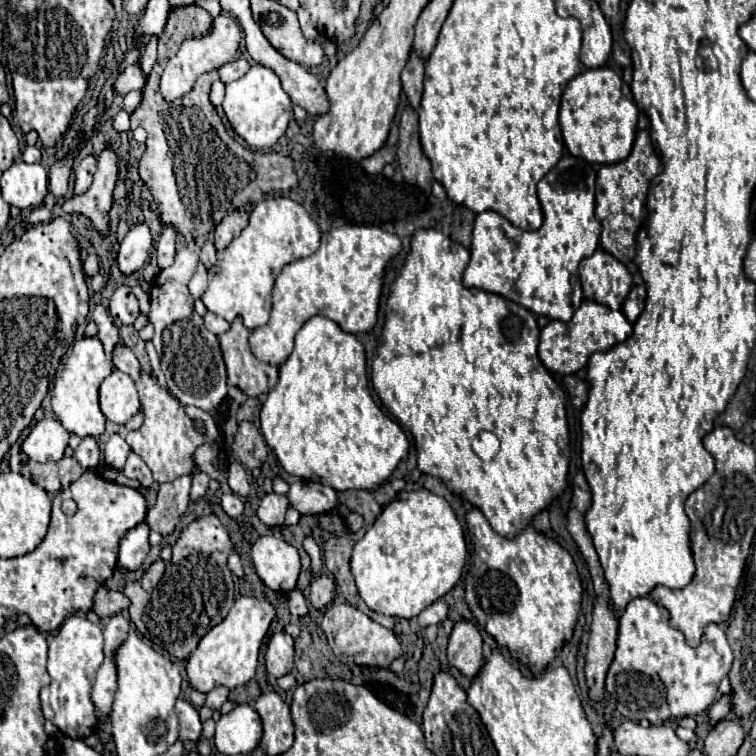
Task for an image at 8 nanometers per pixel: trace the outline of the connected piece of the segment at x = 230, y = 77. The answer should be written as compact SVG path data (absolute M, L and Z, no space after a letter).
M243 58L221 66L221 68L219 68L219 80L221 80L223 84L229 84L229 82L233 82L233 80L239 80L241 76L245 76L245 74L243 74L243 66L245 66L245 74L247 74L251 66L249 66L249 62L243 60Z

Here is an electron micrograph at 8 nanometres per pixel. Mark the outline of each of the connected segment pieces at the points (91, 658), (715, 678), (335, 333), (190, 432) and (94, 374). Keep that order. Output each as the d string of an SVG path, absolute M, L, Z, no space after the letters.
M69 616L49 642L47 672L51 684L41 690L41 706L47 720L51 720L65 736L85 738L97 730L97 718L89 698L91 684L99 666L103 664L103 632L101 626L83 616Z
M651 596L635 598L619 618L615 660L607 672L607 692L615 708L629 720L649 720L661 724L705 712L715 696L719 682L729 674L733 652L725 632L717 624L705 626L697 648L691 648L683 634L669 626L669 614Z
M313 316L297 332L295 350L285 364L279 366L279 380L261 408L261 432L285 472L331 486L337 492L377 488L409 452L409 442L401 426L389 418L369 394L363 344L325 316Z
M117 346L113 350L113 364L117 370L123 370L125 374L129 374L139 390L139 398L143 404L143 426L131 434L127 434L127 444L131 446L131 450L151 468L155 482L163 484L163 482L171 482L183 474L191 474L195 470L193 466L193 452L195 448L199 448L205 442L205 434L197 432L193 428L193 420L185 414L183 404L179 404L159 382L155 376L143 372L143 368L139 366L139 360L135 358L135 354L125 348L125 346Z
M81 338L75 342L73 352L65 358L61 370L55 374L55 384L51 392L51 406L63 428L79 438L85 436L101 436L105 430L105 416L99 410L99 384L113 372L113 364L107 360L103 352L103 344L99 338Z

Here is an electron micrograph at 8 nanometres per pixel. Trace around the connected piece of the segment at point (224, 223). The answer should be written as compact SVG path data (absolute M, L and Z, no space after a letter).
M243 208L225 216L215 228L215 248L217 250L227 248L231 244L231 240L247 226L247 222L249 222L249 214Z

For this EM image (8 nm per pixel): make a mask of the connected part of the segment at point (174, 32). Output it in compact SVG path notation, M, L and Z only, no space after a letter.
M191 4L191 6L171 8L169 18L167 18L167 26L165 26L163 34L159 36L157 62L163 64L171 56L175 56L183 38L187 38L187 36L199 38L199 36L207 34L211 30L211 22L213 22L213 18L201 6Z

